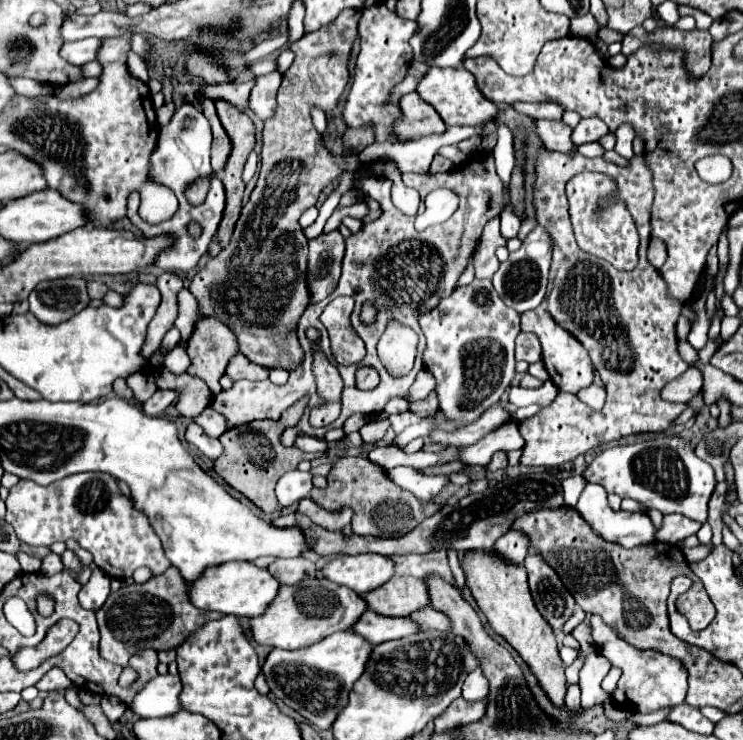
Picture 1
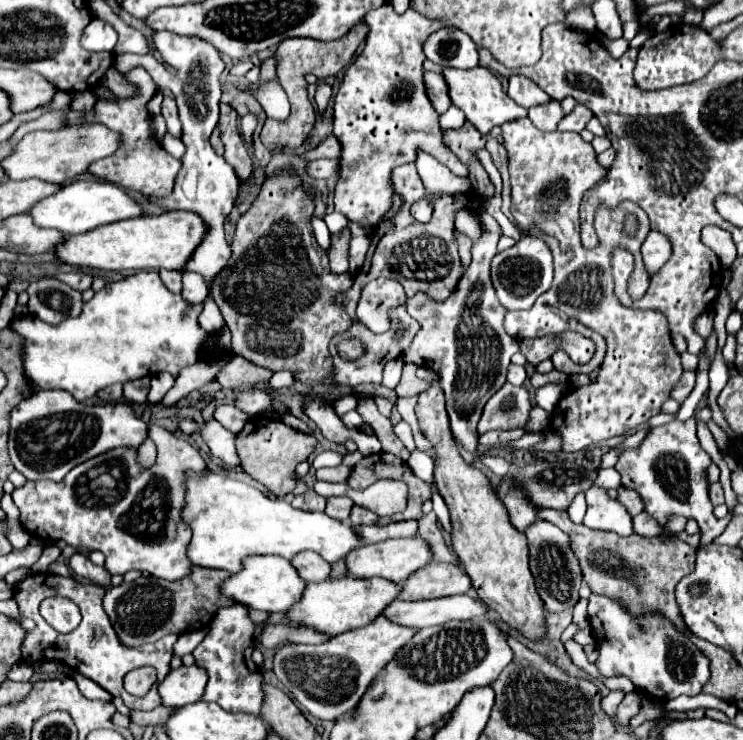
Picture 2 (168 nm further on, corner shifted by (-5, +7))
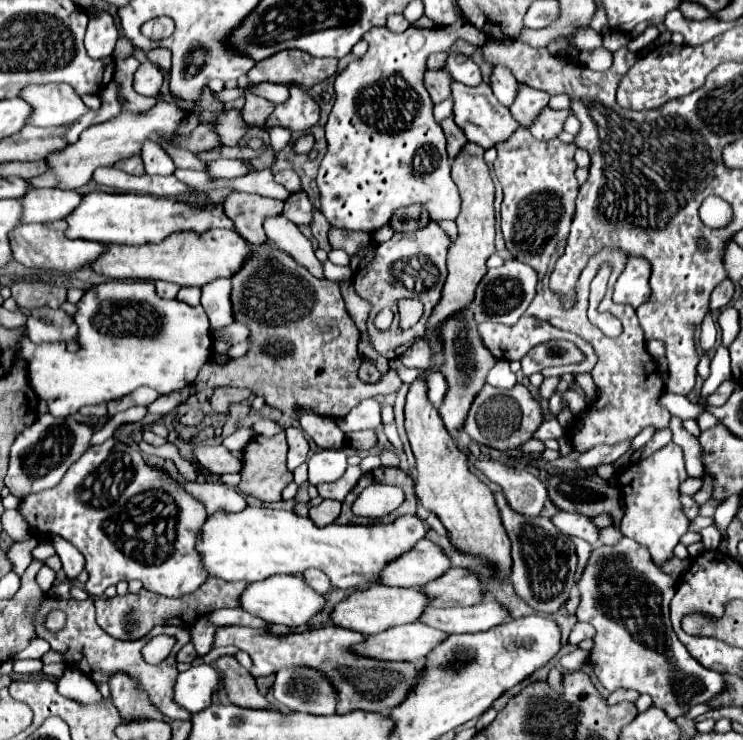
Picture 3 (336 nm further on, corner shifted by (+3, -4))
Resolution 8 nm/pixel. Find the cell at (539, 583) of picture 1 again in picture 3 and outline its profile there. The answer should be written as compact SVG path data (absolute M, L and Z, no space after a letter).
M496 493L496 503L500 509L500 517L512 541L512 585L520 599L524 599L532 609L540 613L556 613L566 605L572 587L576 585L576 547L568 535L556 531L554 523L544 517L524 517L514 513L502 493Z

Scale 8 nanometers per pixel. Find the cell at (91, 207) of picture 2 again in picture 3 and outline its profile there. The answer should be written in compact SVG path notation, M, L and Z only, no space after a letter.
M94 191L82 197L80 207L66 215L64 221L68 223L68 235L72 239L92 239L98 243L126 243L126 245L142 245L142 243L158 243L174 231L208 231L208 229L232 229L234 223L224 215L222 207L188 207L176 203L172 199L162 199L154 195L140 195L140 193L102 193Z

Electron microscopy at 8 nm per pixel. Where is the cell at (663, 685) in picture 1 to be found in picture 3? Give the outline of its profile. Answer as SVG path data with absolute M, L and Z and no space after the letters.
M622 539L614 547L602 545L594 549L578 581L578 589L582 601L576 617L596 629L590 665L610 693L620 687L648 693L654 707L660 707L670 719L676 719L724 689L722 675L700 667L672 631L670 601L676 591L676 581L652 565L646 547L640 547L632 539Z

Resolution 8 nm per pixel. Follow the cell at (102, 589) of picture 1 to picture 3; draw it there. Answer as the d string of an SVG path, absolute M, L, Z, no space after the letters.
M50 537L50 539L38 539L38 541L44 541L44 543L50 543L50 545L54 545L54 549L56 549L56 553L58 553L58 557L62 559L62 569L64 569L64 573L66 573L66 577L70 579L70 581L76 581L76 577L80 575L80 571L84 569L84 555L72 545L72 543L68 543L68 541L64 541L62 537Z

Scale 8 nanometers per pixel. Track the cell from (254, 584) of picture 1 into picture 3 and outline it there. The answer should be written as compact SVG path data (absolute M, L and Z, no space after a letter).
M272 575L272 579L250 583L244 595L240 595L240 607L248 613L264 619L266 623L282 623L288 627L300 627L308 623L310 617L320 611L322 603L324 597L308 587L300 575Z

